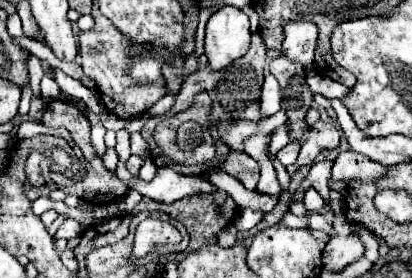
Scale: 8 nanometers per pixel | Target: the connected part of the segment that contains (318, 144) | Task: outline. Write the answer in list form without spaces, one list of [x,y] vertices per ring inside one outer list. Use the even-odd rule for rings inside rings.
[[[317,120],[313,126],[309,126],[307,140],[303,142],[299,150],[299,158],[295,164],[288,166],[287,172],[291,176],[297,169],[305,164],[313,164],[323,154],[331,154],[339,148],[339,130],[335,124],[327,124],[323,120]]]

